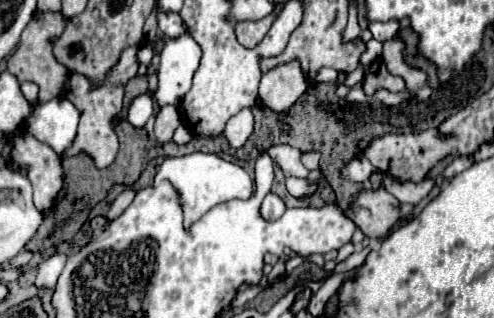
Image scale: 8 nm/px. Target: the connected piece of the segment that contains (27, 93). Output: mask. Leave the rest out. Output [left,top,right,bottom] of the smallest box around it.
[21,82,39,104]

